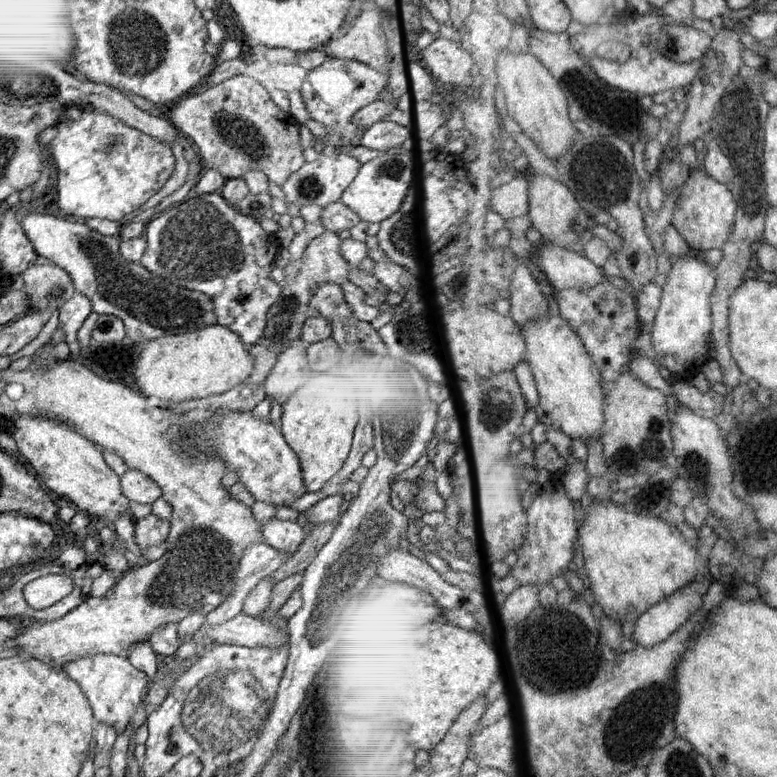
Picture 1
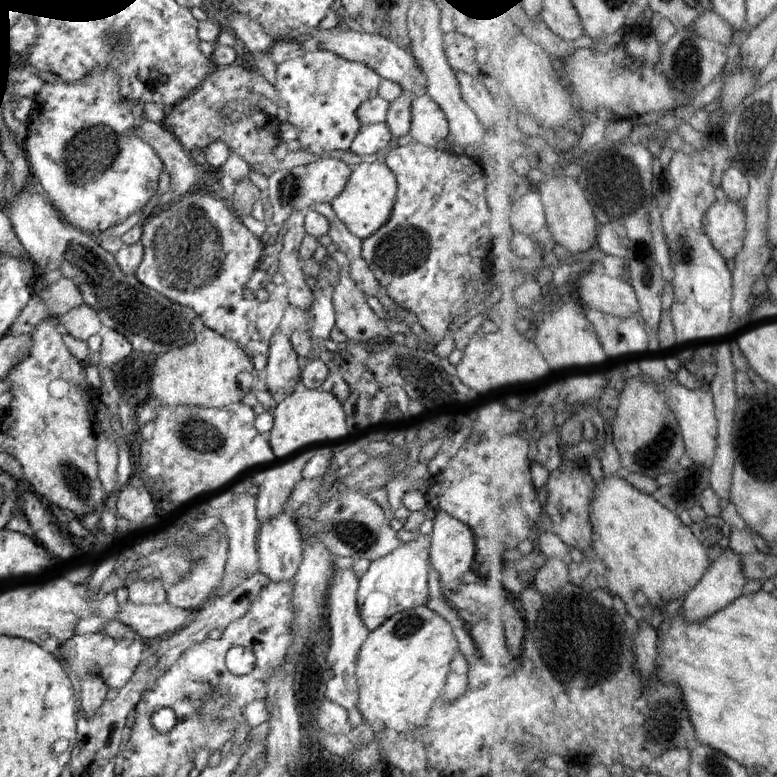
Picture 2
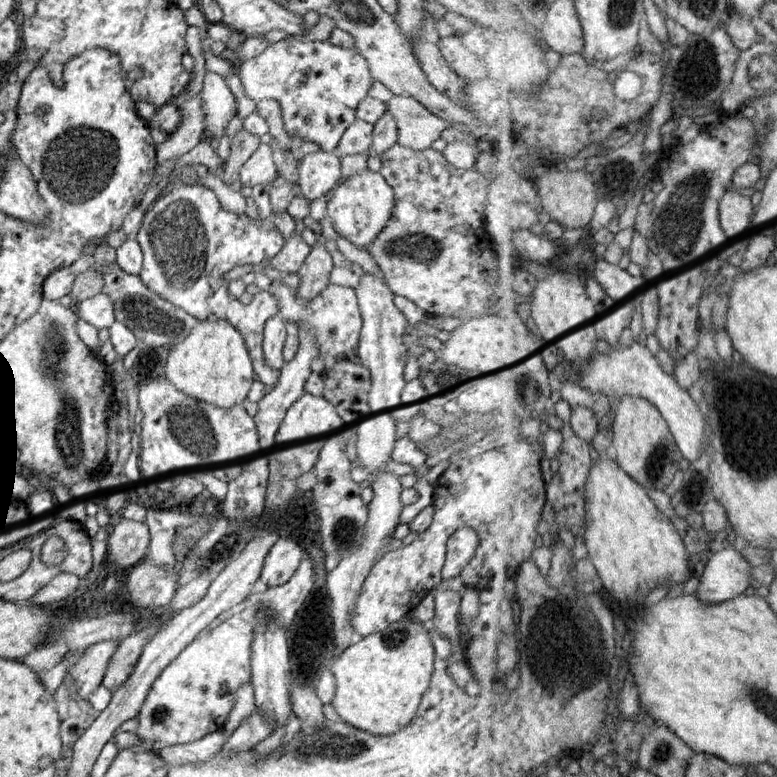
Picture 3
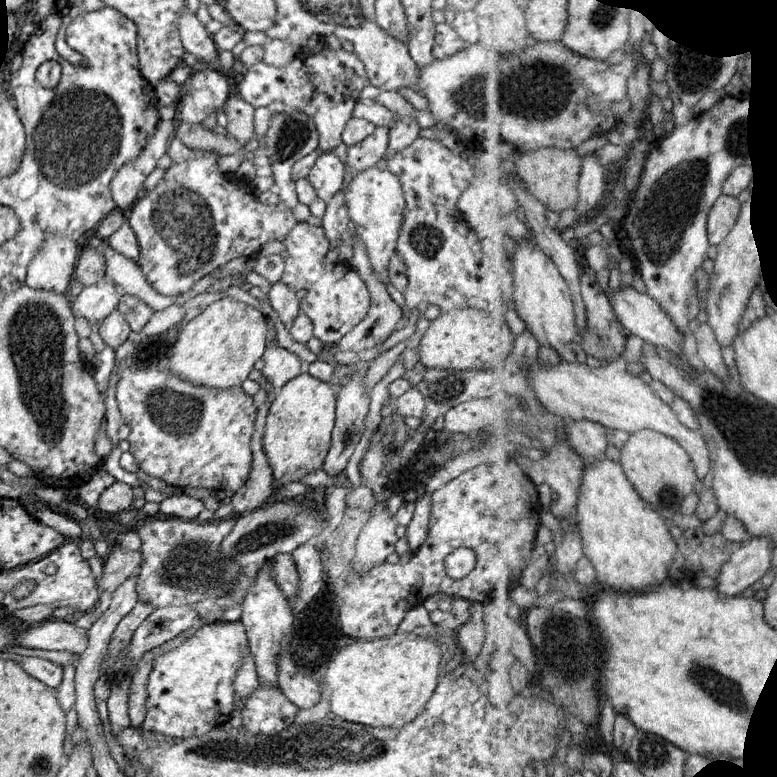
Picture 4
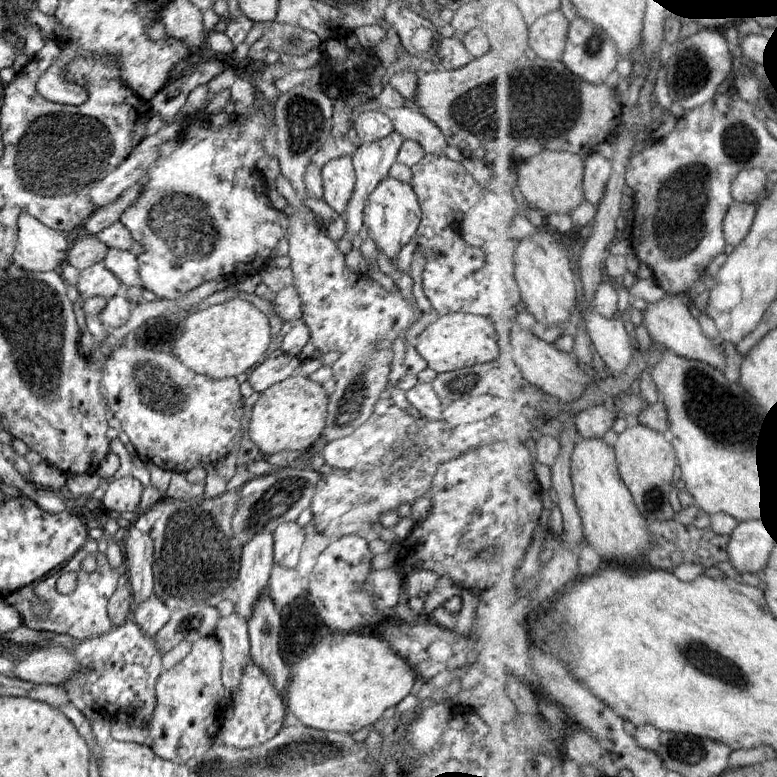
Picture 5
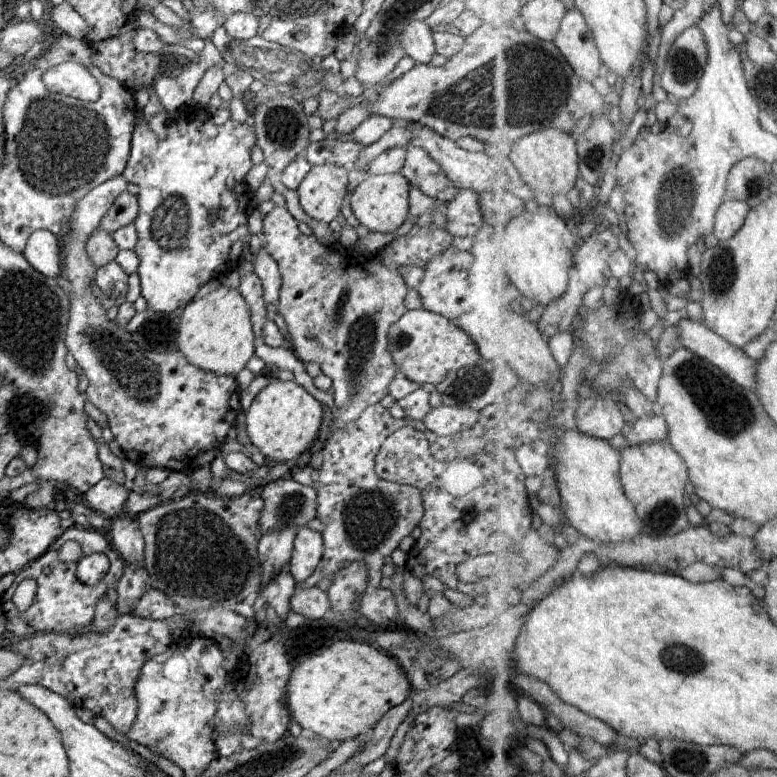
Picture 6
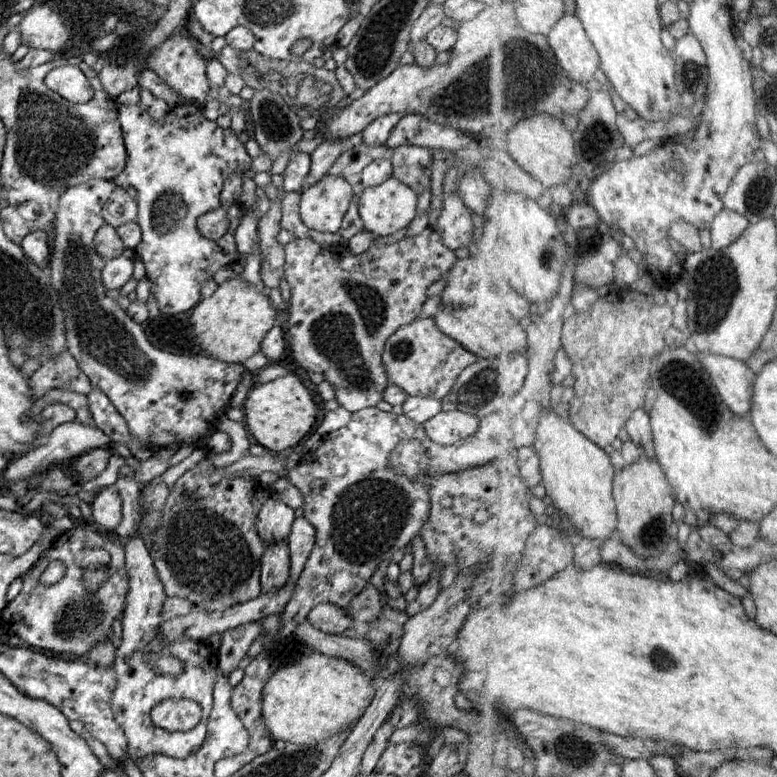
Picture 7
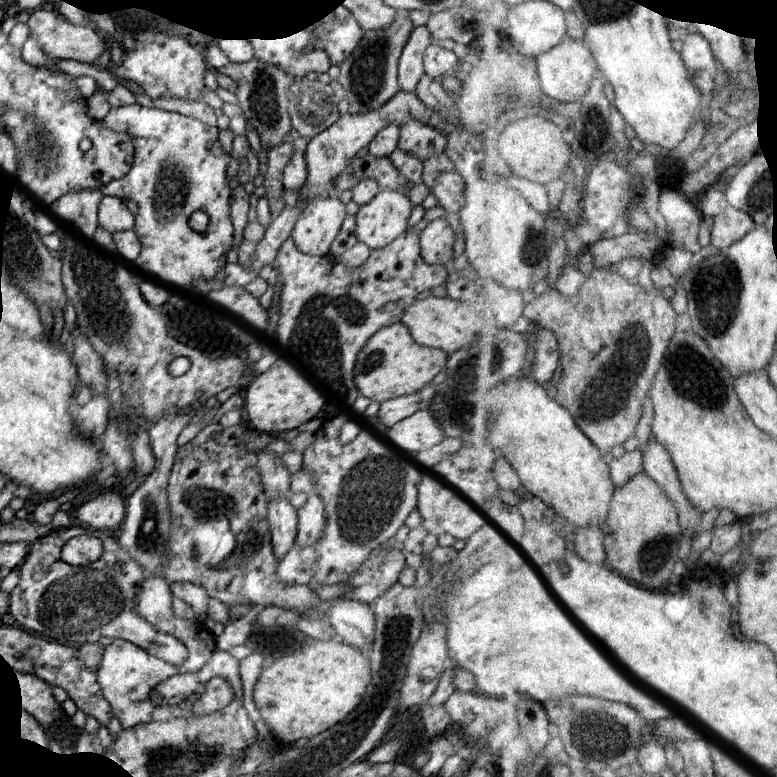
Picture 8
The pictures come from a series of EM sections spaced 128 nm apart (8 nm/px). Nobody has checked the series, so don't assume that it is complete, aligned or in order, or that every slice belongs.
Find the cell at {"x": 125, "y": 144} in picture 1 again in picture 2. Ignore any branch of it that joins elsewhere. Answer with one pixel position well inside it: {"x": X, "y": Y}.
{"x": 81, "y": 143}

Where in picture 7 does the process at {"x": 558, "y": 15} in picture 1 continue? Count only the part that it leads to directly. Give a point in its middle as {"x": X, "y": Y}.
{"x": 540, "y": 11}

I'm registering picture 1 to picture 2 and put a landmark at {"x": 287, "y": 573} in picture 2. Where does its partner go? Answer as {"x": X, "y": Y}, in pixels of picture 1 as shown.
{"x": 301, "y": 585}

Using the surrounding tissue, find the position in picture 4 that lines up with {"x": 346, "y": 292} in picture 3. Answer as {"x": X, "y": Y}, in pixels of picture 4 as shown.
{"x": 357, "y": 275}

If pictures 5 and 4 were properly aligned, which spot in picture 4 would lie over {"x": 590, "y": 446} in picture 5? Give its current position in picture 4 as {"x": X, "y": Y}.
{"x": 594, "y": 457}

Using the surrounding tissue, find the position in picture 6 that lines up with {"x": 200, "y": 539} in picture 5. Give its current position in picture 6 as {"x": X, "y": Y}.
{"x": 204, "y": 542}

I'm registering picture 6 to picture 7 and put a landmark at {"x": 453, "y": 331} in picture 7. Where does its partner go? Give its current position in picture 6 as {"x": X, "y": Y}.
{"x": 448, "y": 321}

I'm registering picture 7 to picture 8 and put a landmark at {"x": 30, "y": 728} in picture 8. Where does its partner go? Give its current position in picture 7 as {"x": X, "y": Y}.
{"x": 38, "y": 757}

